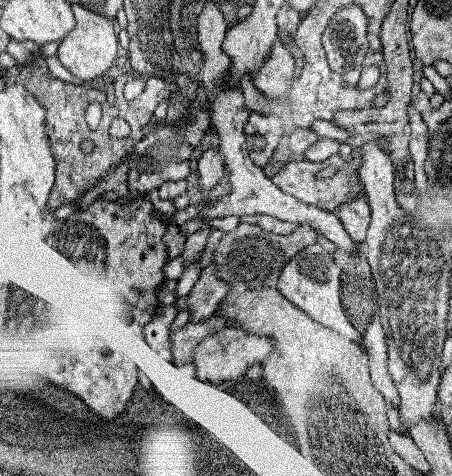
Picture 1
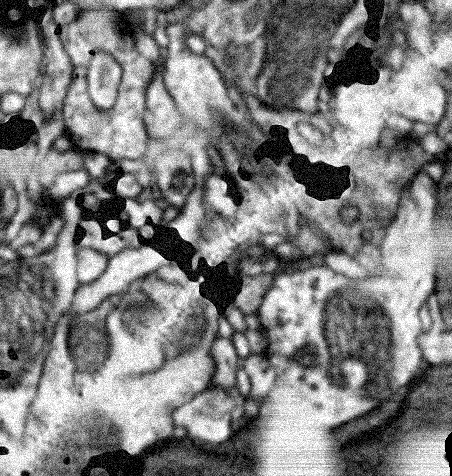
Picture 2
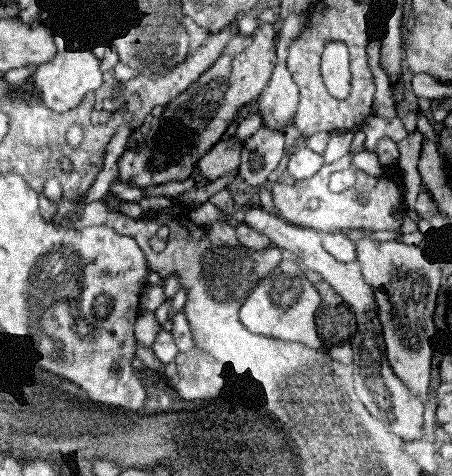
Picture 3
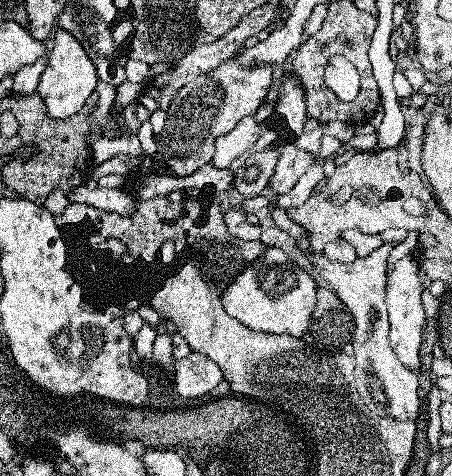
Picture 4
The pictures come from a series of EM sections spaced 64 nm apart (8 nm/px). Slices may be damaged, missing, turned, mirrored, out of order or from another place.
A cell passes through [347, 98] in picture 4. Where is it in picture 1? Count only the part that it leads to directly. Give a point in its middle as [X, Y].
[345, 38]

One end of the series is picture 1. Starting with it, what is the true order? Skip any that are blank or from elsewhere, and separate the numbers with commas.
1, 2, 3, 4

